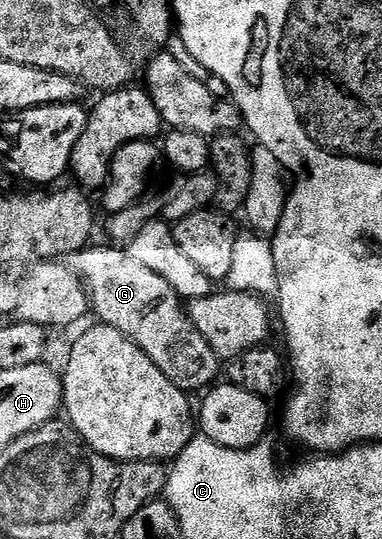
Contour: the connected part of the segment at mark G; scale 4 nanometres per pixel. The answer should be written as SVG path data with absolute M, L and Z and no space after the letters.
M89 246L74 256L74 267L86 281L86 295L91 311L96 311L95 319L129 336L156 363L158 370L186 394L215 385L222 367L220 355L196 329L174 286L134 258L127 247L112 247L116 248Z

